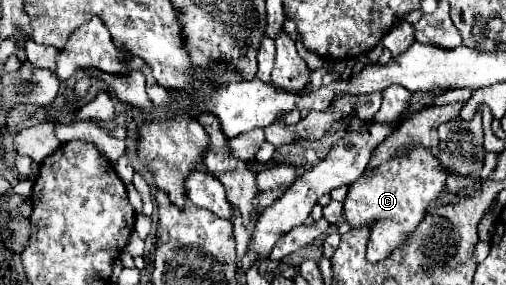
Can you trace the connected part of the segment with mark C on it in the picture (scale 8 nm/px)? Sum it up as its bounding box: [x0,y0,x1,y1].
[345,145,445,263]

